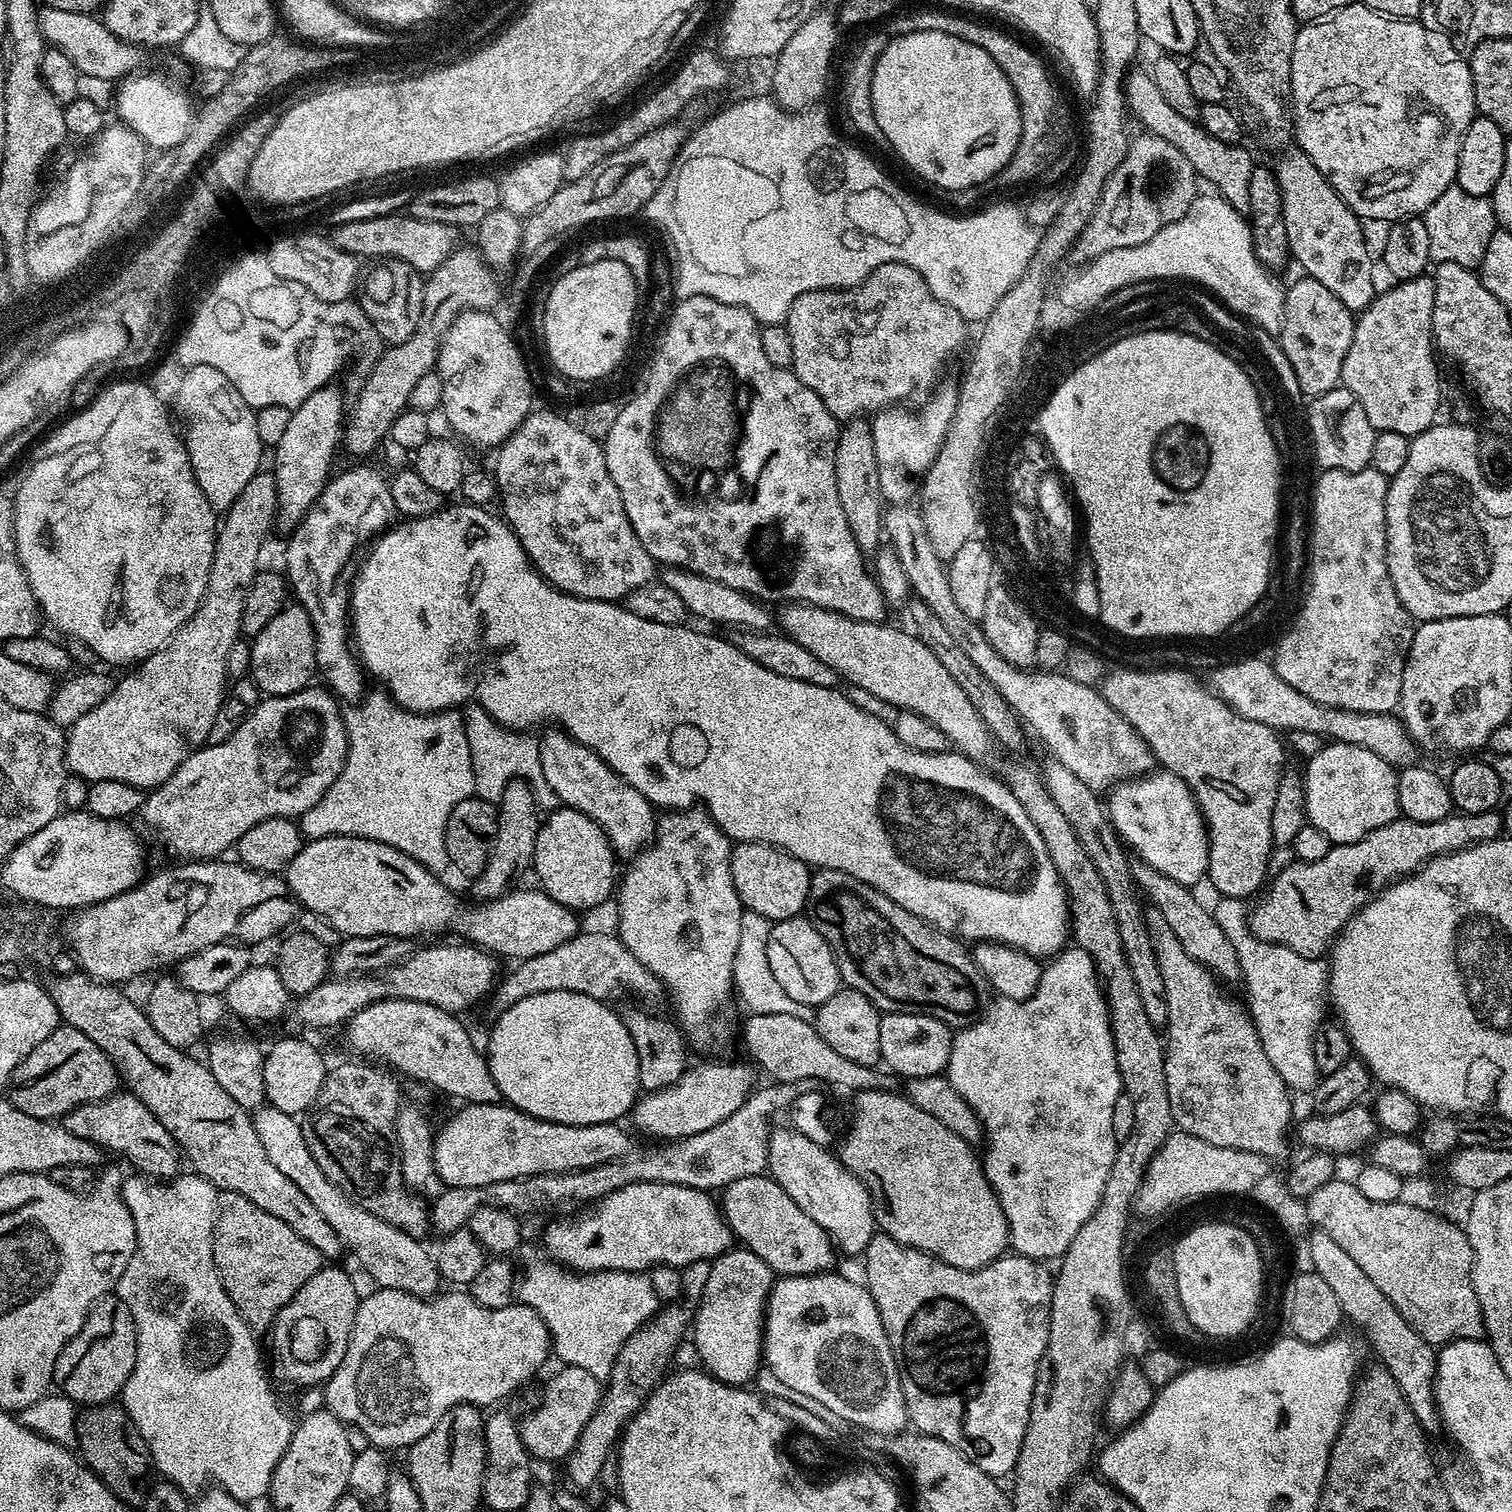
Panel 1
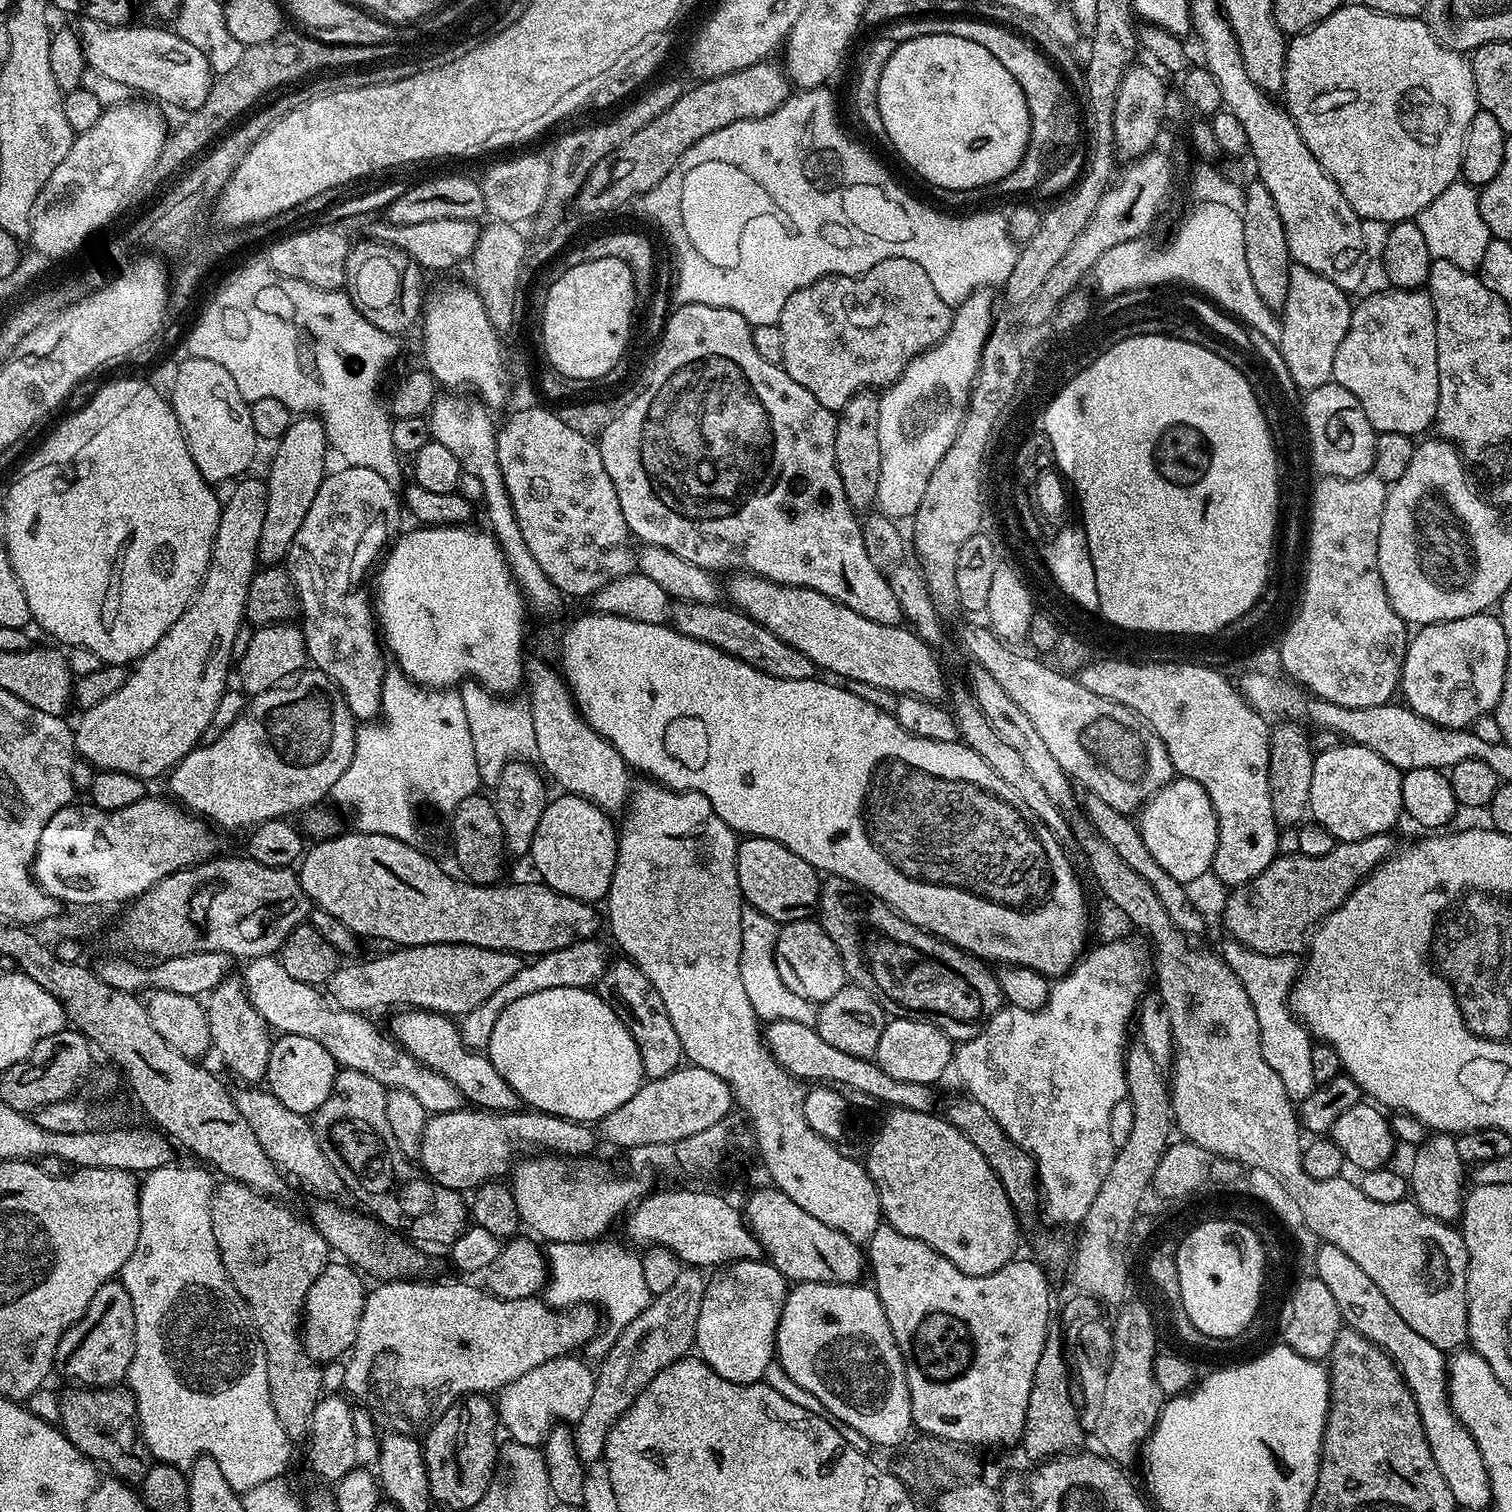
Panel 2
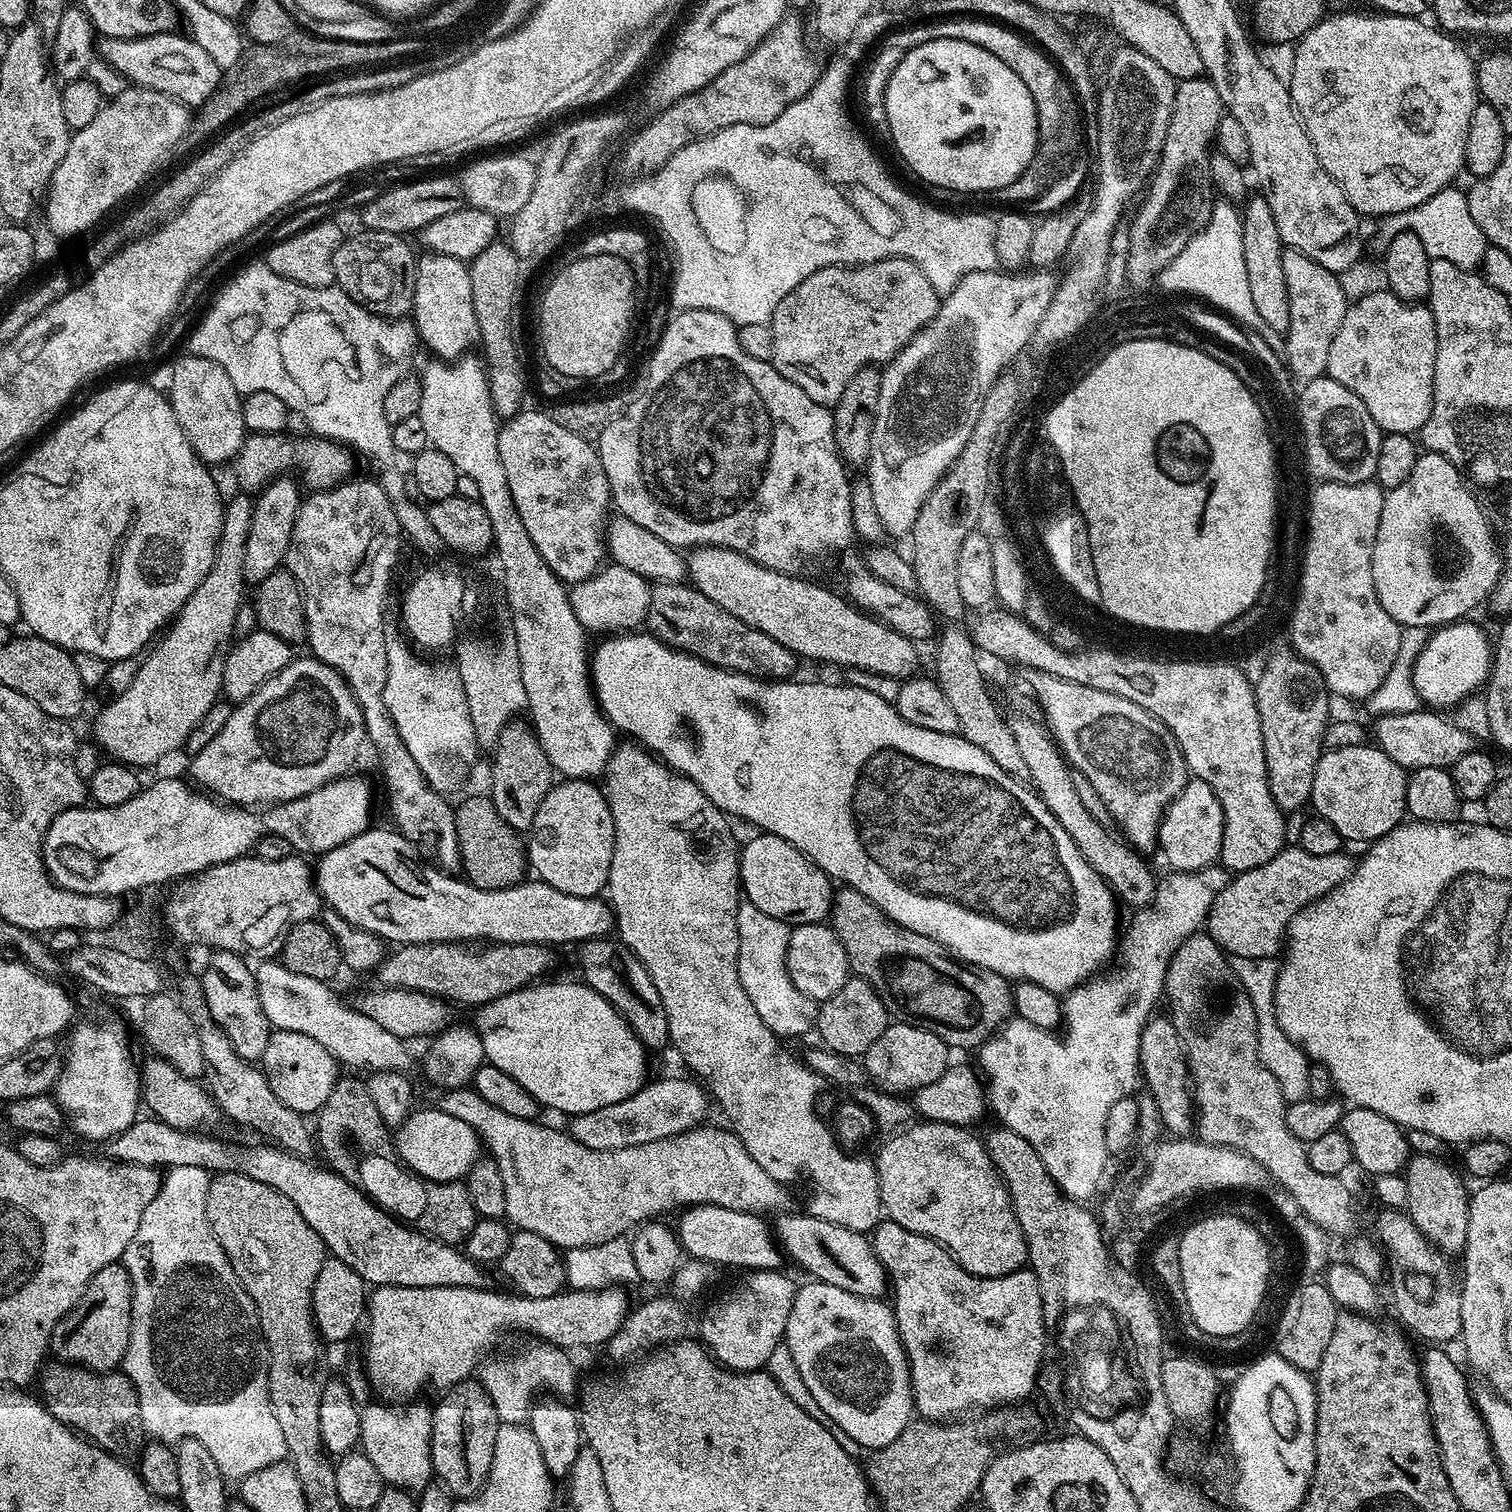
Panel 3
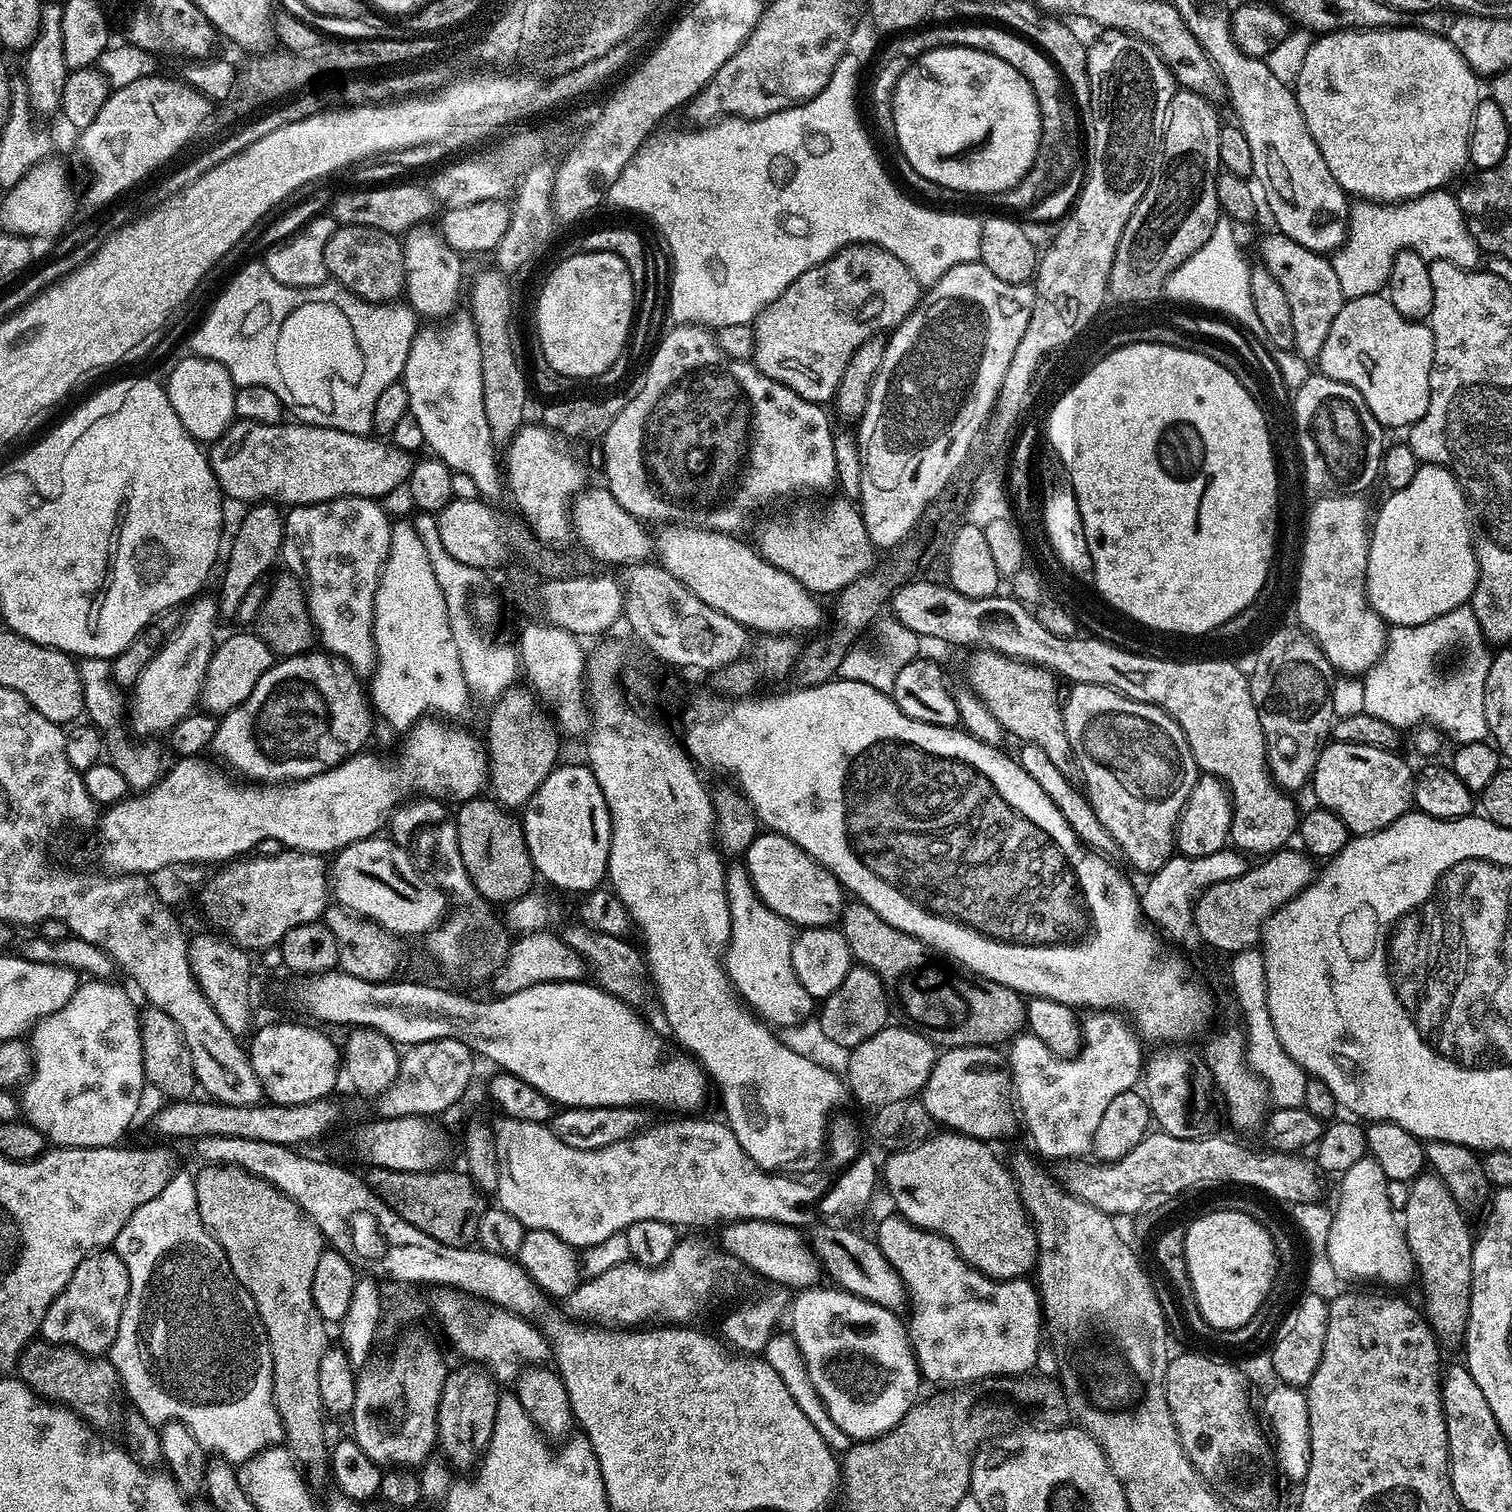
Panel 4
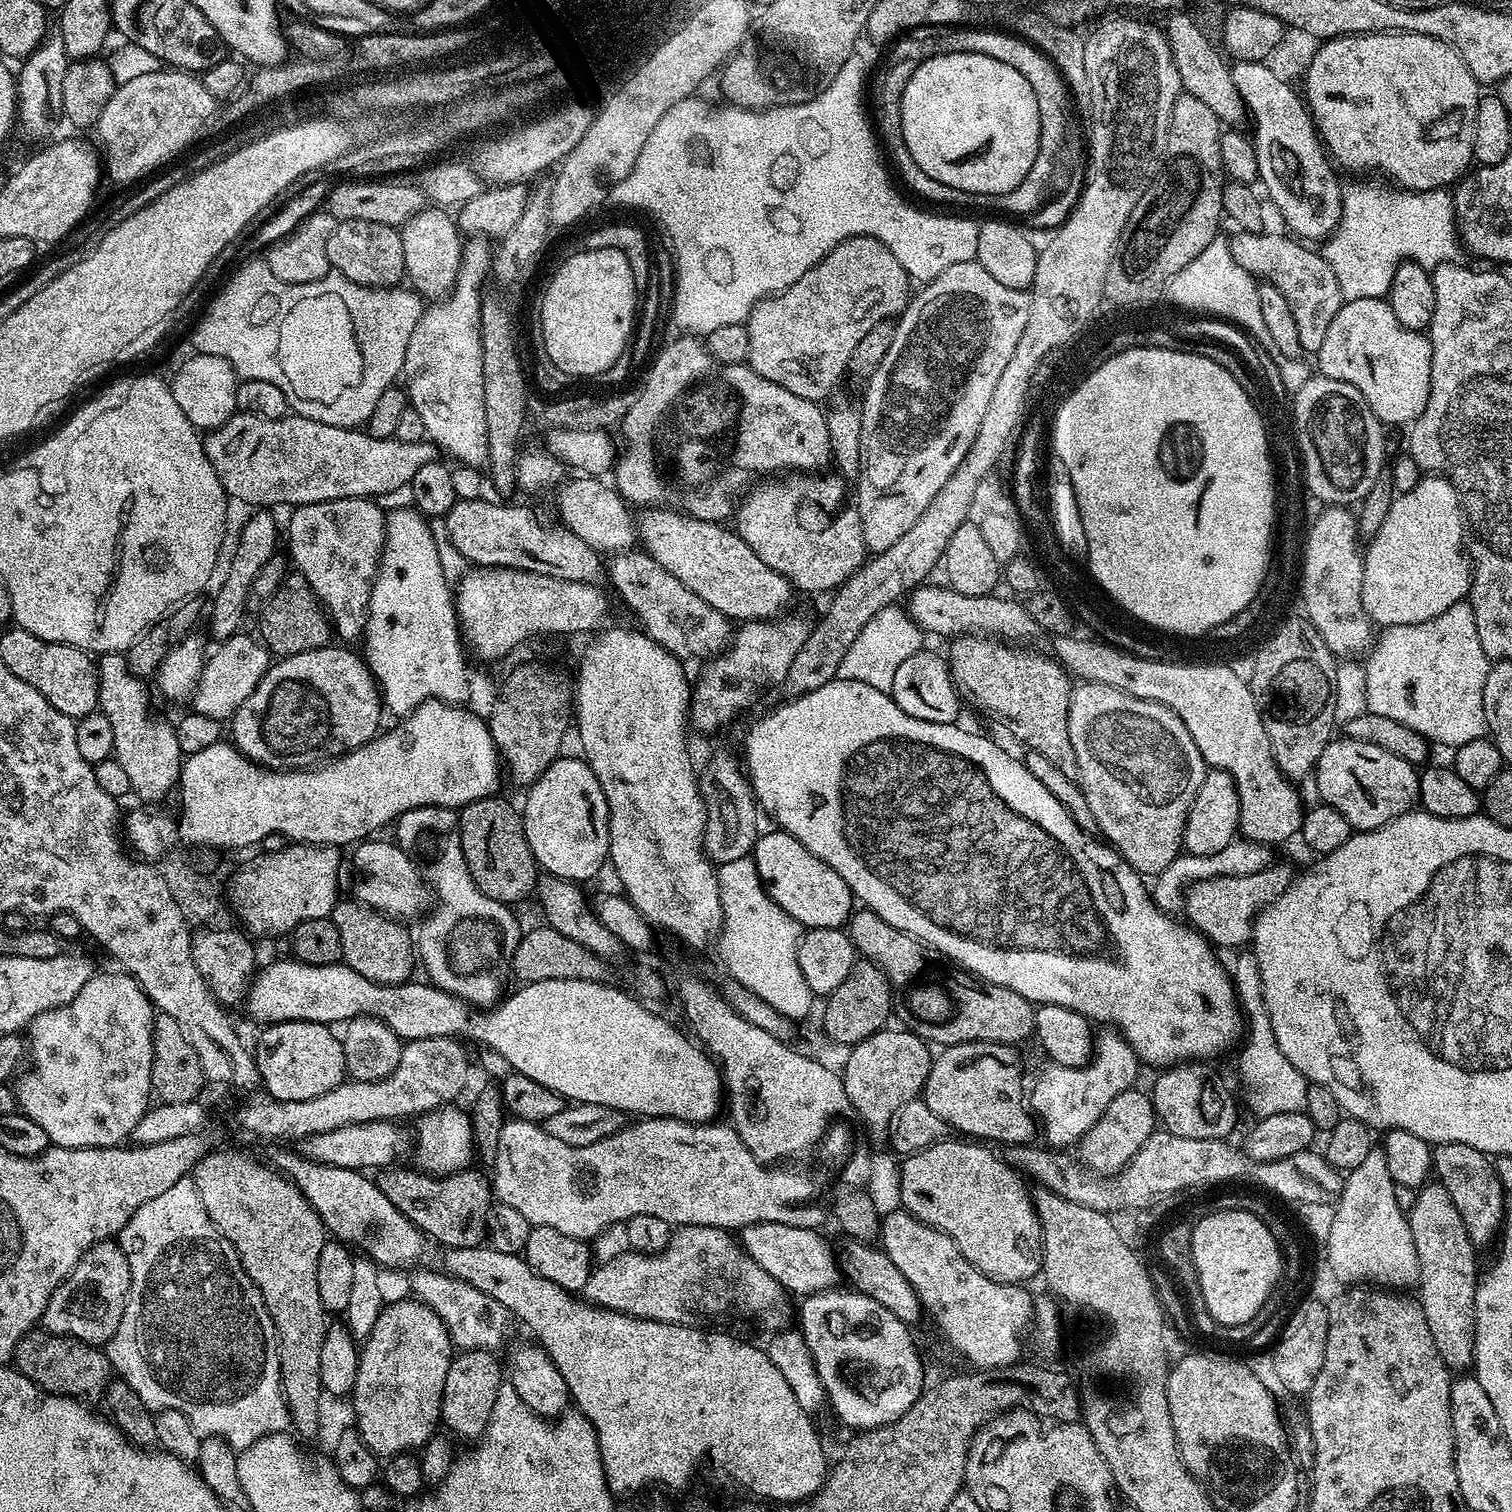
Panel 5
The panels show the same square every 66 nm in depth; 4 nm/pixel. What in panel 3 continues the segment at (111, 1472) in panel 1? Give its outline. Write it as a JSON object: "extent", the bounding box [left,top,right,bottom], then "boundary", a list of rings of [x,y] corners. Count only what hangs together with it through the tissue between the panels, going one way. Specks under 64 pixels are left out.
{"extent":[39,1362,146,1458],"boundary":[[[48,1362],[39,1373],[39,1384],[39,1395],[48,1412],[54,1414],[58,1422],[79,1432],[85,1440],[91,1440],[102,1450],[121,1458],[135,1457],[144,1447],[146,1433],[138,1406],[138,1390],[134,1390],[130,1378],[123,1371],[101,1374],[74,1364]]]}

